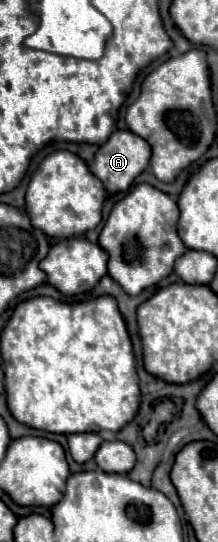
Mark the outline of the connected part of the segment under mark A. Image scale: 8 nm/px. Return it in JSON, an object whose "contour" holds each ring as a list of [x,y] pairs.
{"contour":[[[114,131],[96,151],[90,171],[104,183],[106,191],[126,191],[132,181],[148,167],[152,149],[132,131]]]}

